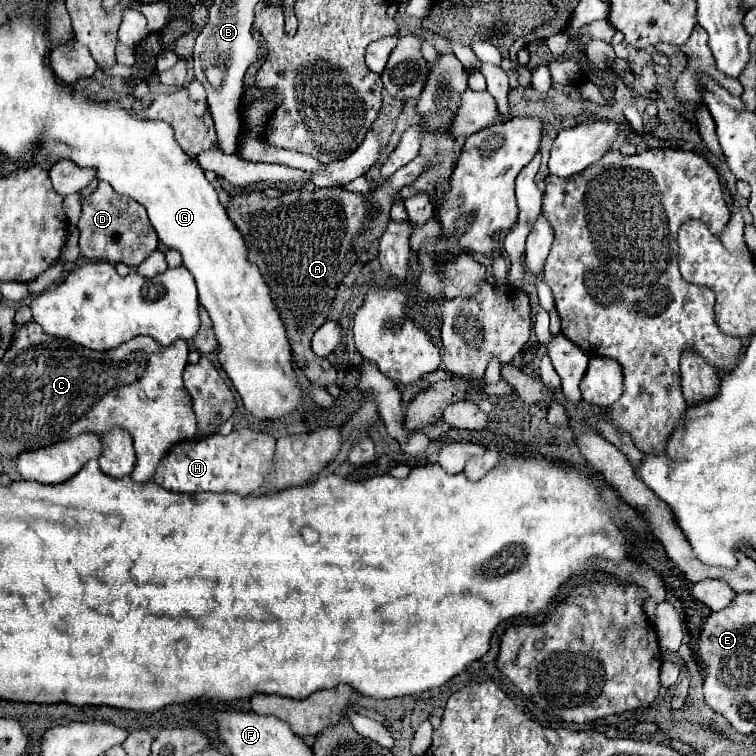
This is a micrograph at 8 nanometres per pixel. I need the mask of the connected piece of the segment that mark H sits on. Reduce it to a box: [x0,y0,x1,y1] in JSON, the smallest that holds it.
[154,429,274,495]

